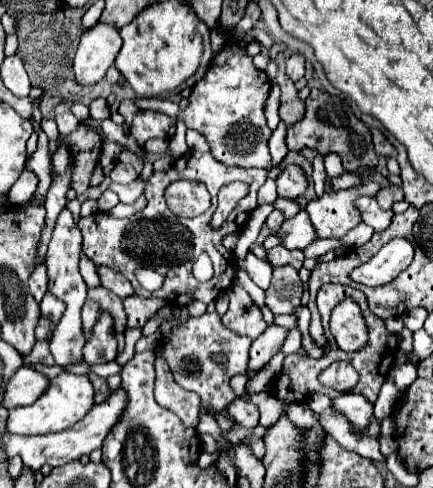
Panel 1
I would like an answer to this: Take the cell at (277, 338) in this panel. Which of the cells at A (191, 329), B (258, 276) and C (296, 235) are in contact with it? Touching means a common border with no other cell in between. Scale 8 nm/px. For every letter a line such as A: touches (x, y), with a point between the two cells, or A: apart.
A: touches (248, 355)
B: apart
C: apart

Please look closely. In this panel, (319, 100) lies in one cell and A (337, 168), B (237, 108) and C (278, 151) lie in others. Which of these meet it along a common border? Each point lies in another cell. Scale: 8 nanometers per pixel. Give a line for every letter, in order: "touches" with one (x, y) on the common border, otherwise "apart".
A: touches (340, 159)
B: apart
C: touches (285, 139)

